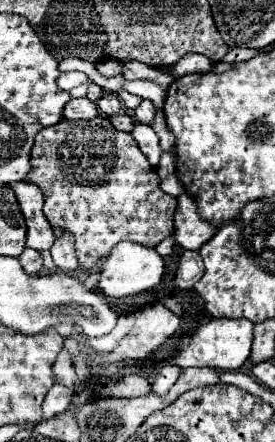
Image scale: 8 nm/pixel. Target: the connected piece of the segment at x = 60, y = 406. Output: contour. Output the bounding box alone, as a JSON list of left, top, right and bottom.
[43,383,71,419]

